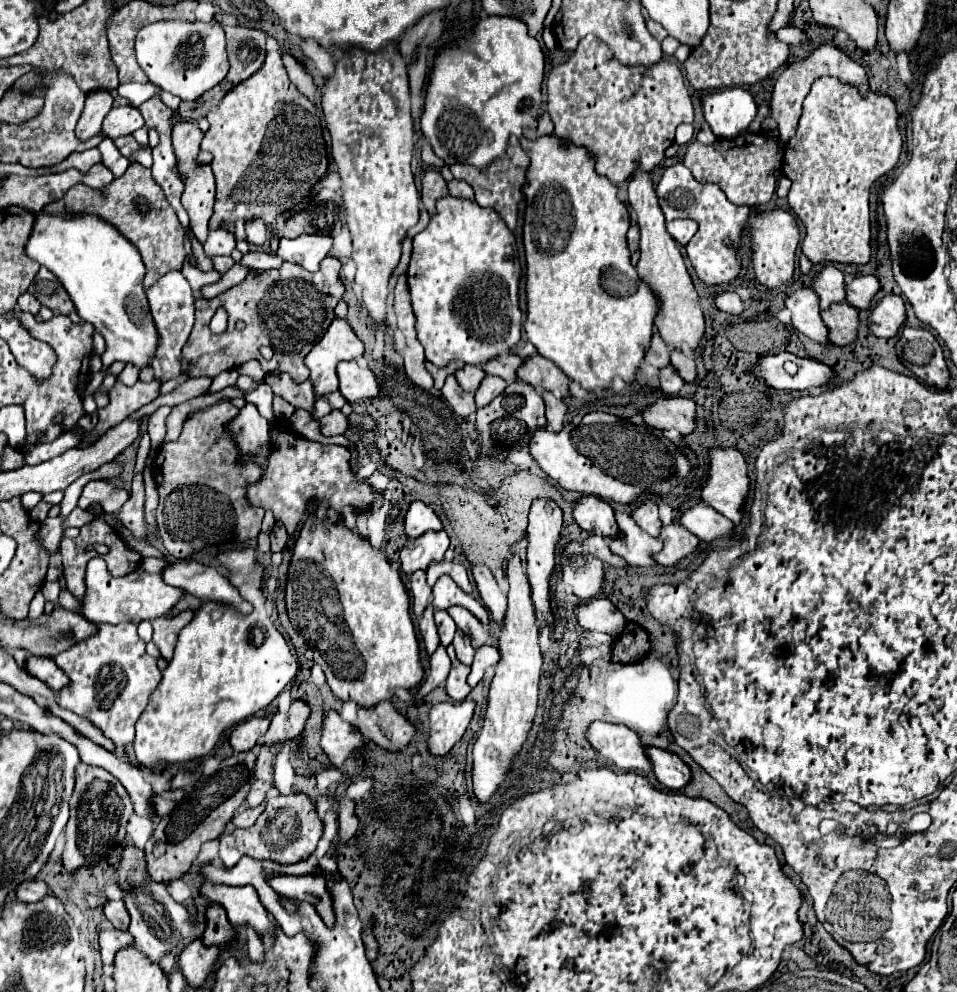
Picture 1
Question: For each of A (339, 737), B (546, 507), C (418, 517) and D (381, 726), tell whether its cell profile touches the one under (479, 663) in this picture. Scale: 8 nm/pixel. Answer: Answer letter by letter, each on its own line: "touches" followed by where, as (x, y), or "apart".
A: apart
B: apart
C: apart
D: apart

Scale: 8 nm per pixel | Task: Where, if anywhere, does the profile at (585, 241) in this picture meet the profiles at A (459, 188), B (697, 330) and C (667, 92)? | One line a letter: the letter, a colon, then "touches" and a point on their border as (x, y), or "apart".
A: apart
B: touches (651, 291)
C: touches (591, 153)

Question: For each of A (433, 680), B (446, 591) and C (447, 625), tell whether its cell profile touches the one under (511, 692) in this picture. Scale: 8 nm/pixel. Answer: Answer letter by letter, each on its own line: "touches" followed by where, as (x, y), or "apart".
A: apart
B: touches (486, 609)
C: apart

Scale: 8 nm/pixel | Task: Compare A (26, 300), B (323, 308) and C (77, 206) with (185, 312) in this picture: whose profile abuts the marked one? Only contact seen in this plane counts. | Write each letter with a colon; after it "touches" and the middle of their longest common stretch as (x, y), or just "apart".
A: apart
B: touches (189, 334)
C: touches (161, 277)

